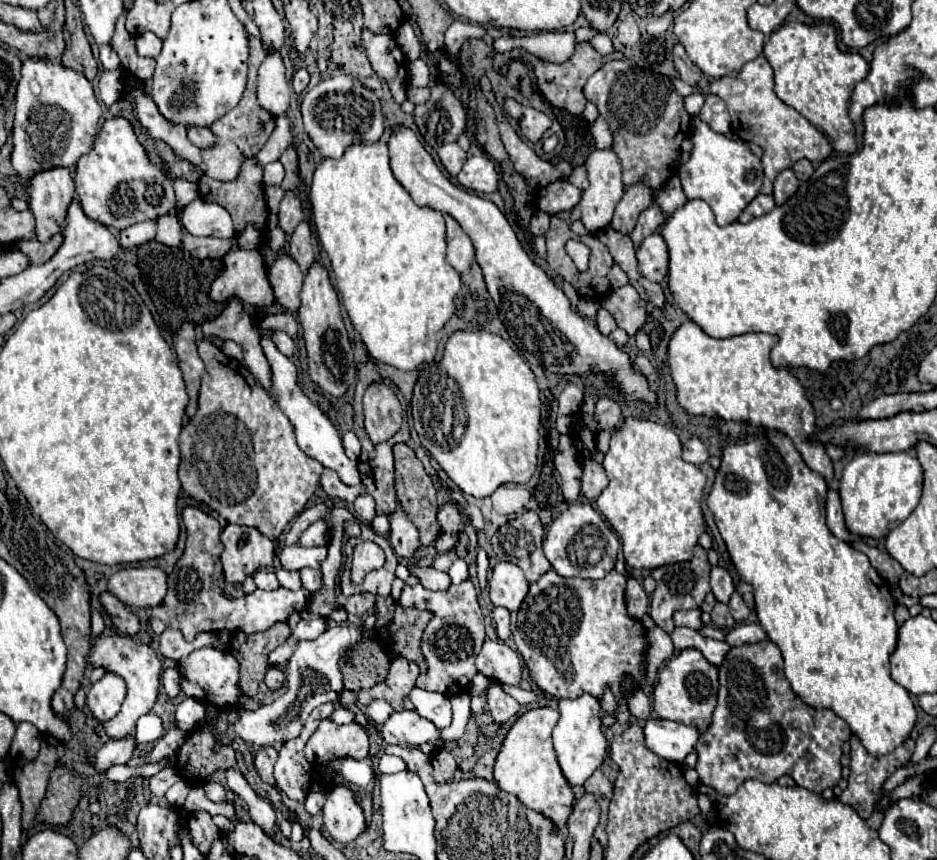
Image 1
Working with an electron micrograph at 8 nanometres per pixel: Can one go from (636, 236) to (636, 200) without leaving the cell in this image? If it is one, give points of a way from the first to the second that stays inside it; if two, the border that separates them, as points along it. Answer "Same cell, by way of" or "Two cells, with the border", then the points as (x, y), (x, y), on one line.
Two cells, with the border (630, 236), (630, 233), (632, 233), (634, 227), (636, 226), (640, 213), (642, 213), (644, 209), (647, 209), (655, 200)

